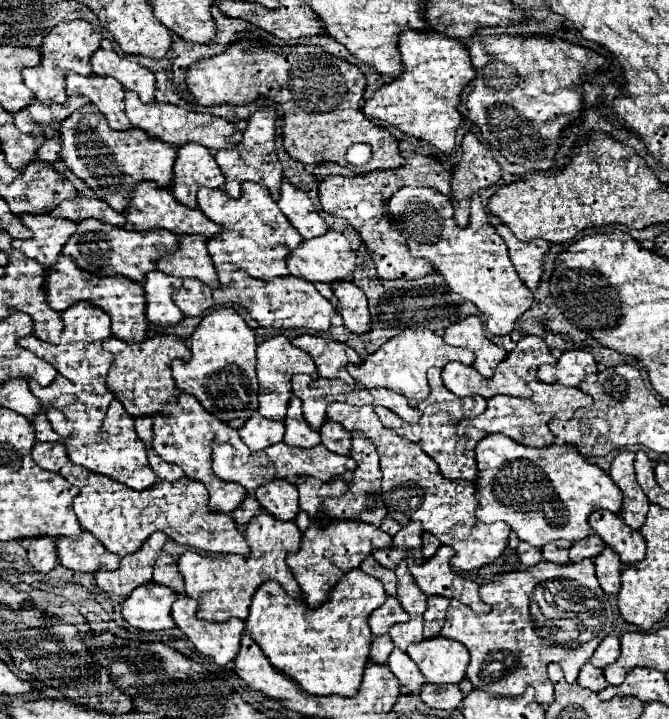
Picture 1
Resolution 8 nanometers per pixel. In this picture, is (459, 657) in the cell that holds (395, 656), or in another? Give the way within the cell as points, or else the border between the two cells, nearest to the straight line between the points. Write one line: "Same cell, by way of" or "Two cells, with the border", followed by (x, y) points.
Two cells, with the border (406, 652), (410, 656), (410, 659), (414, 661), (414, 663), (418, 666), (419, 672), (422, 672), (422, 675), (425, 677), (425, 682)

